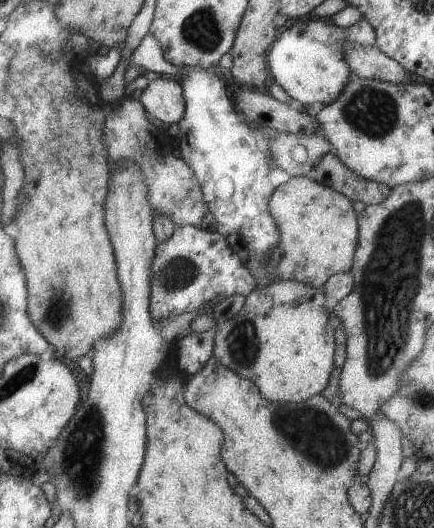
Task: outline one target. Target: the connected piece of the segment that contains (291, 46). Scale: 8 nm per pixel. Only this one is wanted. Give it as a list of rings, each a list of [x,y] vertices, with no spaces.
[[[298,18],[280,34],[269,51],[269,69],[273,77],[290,97],[303,105],[334,103],[354,75],[344,53],[344,43],[375,45],[376,29],[366,18],[352,27],[340,27],[329,19]]]

